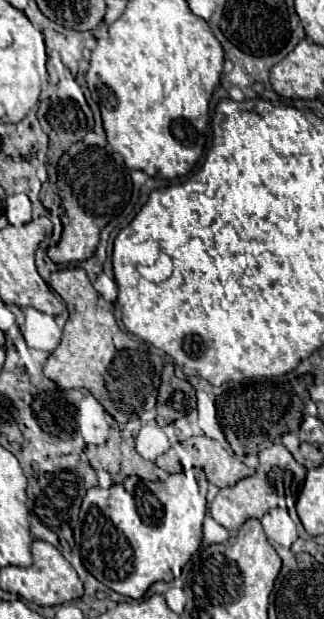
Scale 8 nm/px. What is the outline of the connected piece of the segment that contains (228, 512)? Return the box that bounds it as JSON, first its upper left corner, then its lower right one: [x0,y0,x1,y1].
[214,446,292,532]

